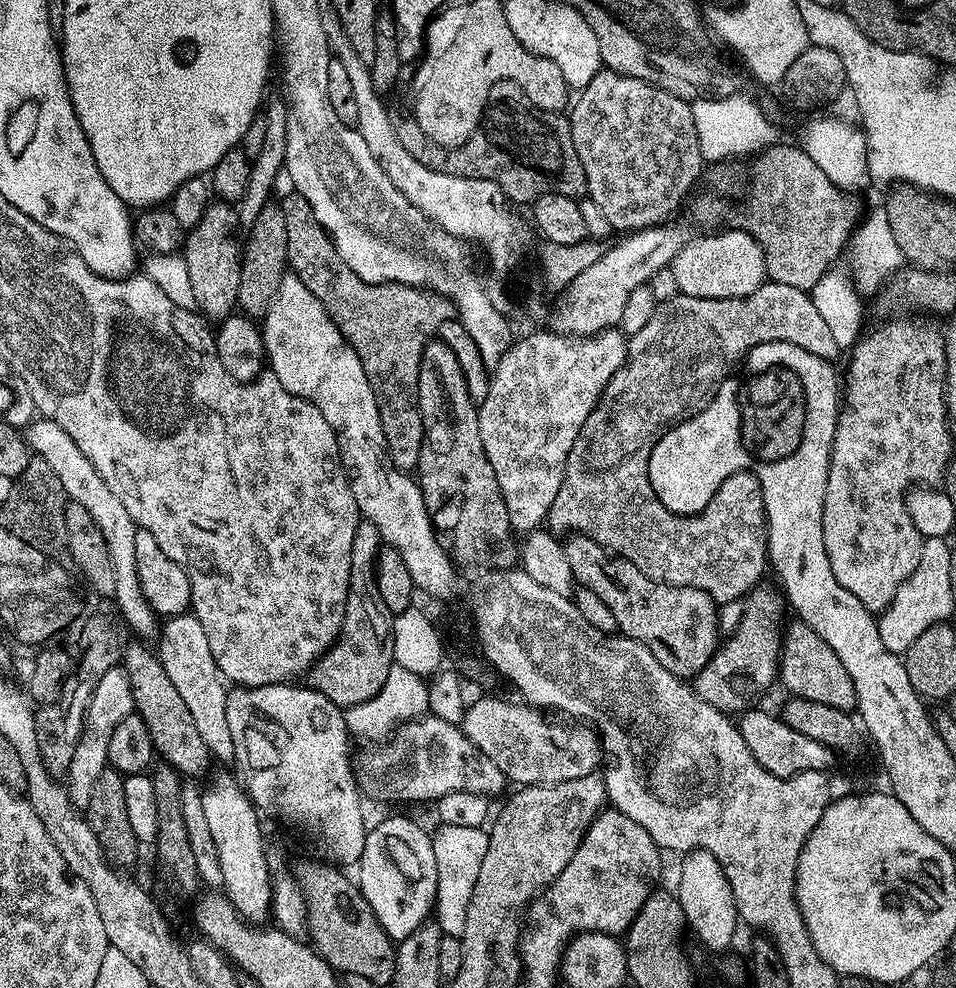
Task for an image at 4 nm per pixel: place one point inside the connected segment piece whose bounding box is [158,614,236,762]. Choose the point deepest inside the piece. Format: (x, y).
(185, 655)

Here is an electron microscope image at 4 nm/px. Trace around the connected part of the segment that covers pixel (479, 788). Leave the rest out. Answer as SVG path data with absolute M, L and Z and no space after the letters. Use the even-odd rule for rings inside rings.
M424 714L417 719L407 720L396 728L394 735L383 741L379 746L373 747L373 752L368 752L354 764L356 782L359 790L369 800L431 800L436 802L440 797L454 794L455 791L468 791L487 798L494 798L506 787L502 770L486 758L466 738L460 724L442 722L442 718L431 714Z

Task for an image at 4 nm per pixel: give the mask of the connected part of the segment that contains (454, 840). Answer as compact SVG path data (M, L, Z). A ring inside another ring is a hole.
M442 824L432 834L432 849L436 868L436 902L434 905L434 920L441 933L459 939L463 927L466 926L466 911L470 904L470 897L474 892L474 883L478 880L479 867L482 866L483 855L489 846L488 832L483 827L456 826Z

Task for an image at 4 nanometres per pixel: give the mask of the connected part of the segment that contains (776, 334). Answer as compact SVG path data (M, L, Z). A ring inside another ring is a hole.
M766 282L762 286L758 286L758 290L754 290L752 294L746 294L742 298L690 298L677 294L669 300L659 301L650 322L646 322L646 326L642 326L642 330L638 330L638 334L634 334L628 340L628 358L625 360L623 368L618 369L610 378L610 382L600 395L596 408L590 410L590 418L586 418L578 438L574 438L574 446L568 455L562 486L558 486L558 494L548 511L547 527L556 534L564 532L563 534L579 534L594 538L594 542L598 542L602 547L608 549L609 553L618 555L623 560L634 562L634 566L638 566L638 570L642 574L646 574L646 578L657 580L663 584L701 588L706 590L706 594L710 594L710 598L715 600L717 605L743 600L761 581L759 578L763 574L764 568L766 572L764 500L760 497L760 483L756 481L756 477L751 472L736 472L730 478L726 478L726 482L722 482L722 486L718 486L714 498L710 498L710 502L700 513L694 516L676 516L670 510L666 510L666 506L662 506L662 502L658 502L658 498L650 486L648 463L650 462L650 454L661 436L666 435L670 428L675 428L682 421L698 415L707 406L714 393L720 389L720 385L733 375L732 364L737 363L736 365L739 365L742 358L747 357L750 349L766 340L781 340L782 342L790 342L794 346L802 346L802 350L810 350L810 354L818 354L818 358L829 362L835 361L835 356L841 355L842 352L838 342L834 342L832 331L828 328L826 321L822 319L822 314L814 307L811 295L803 288Z

